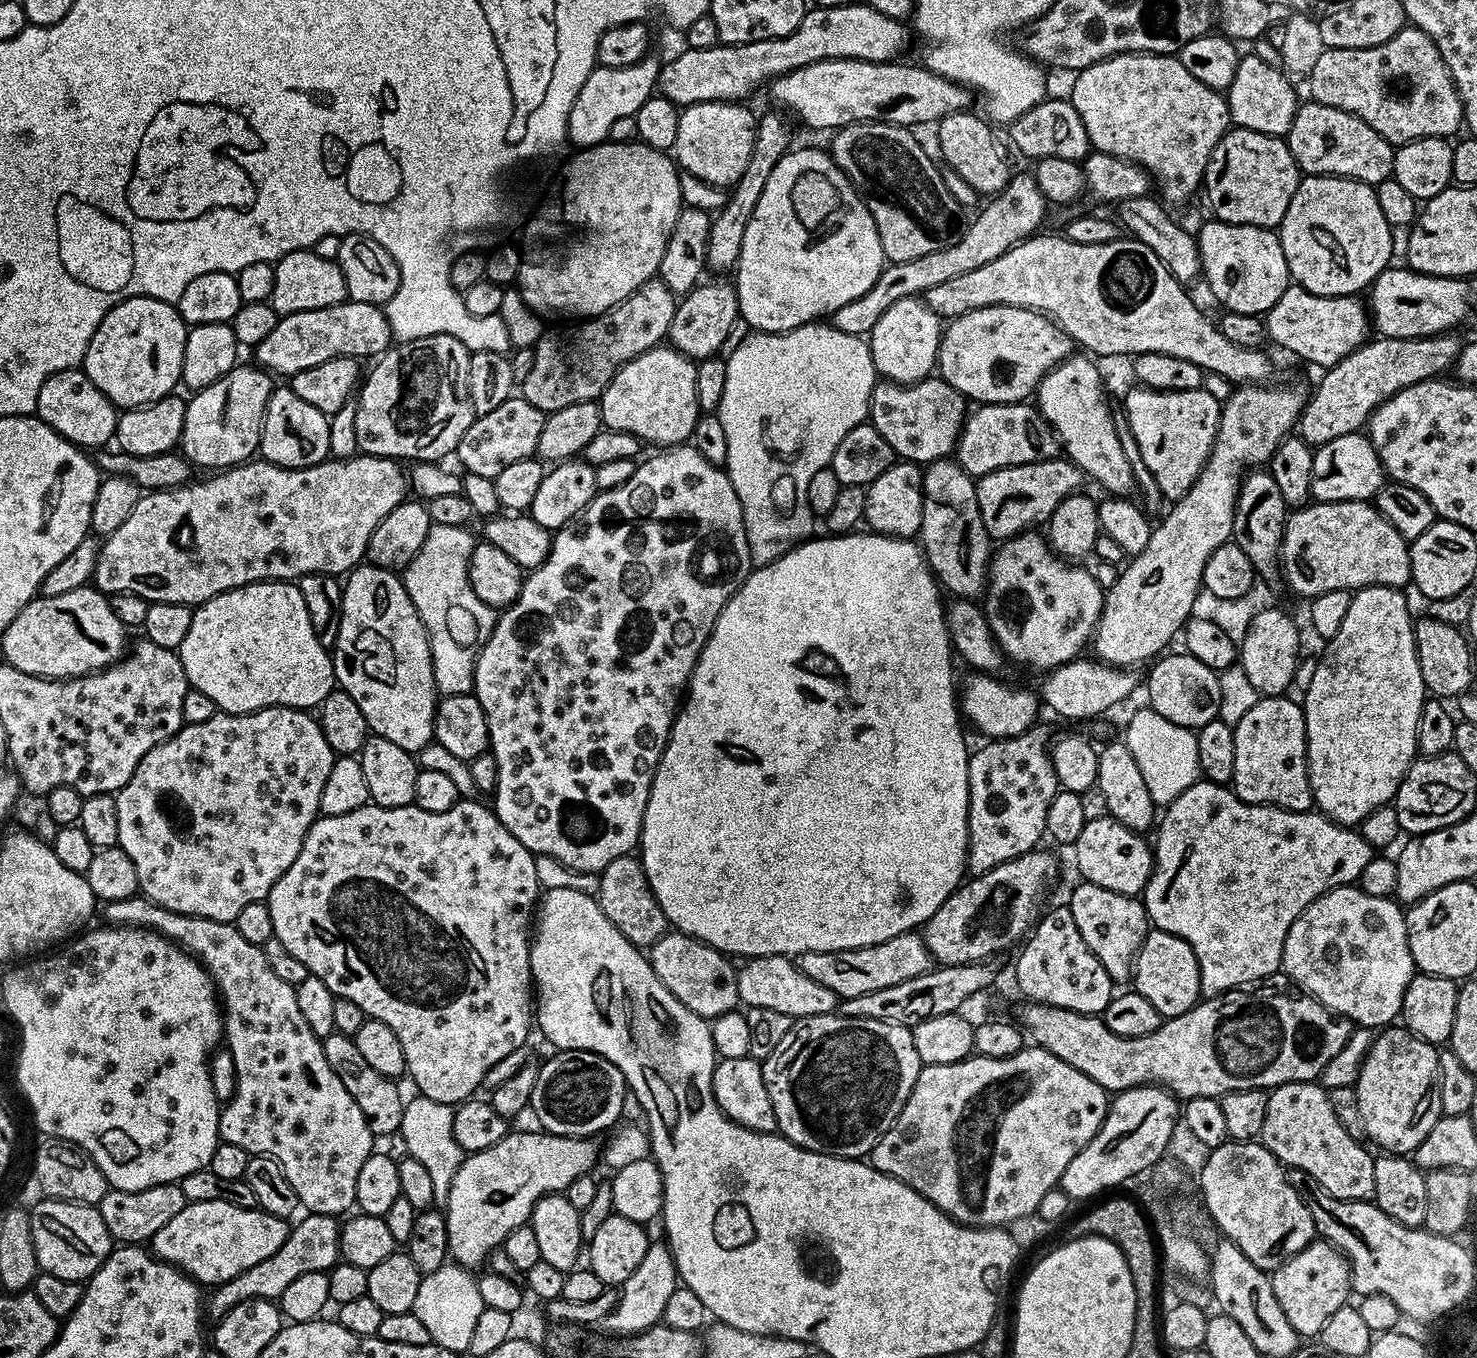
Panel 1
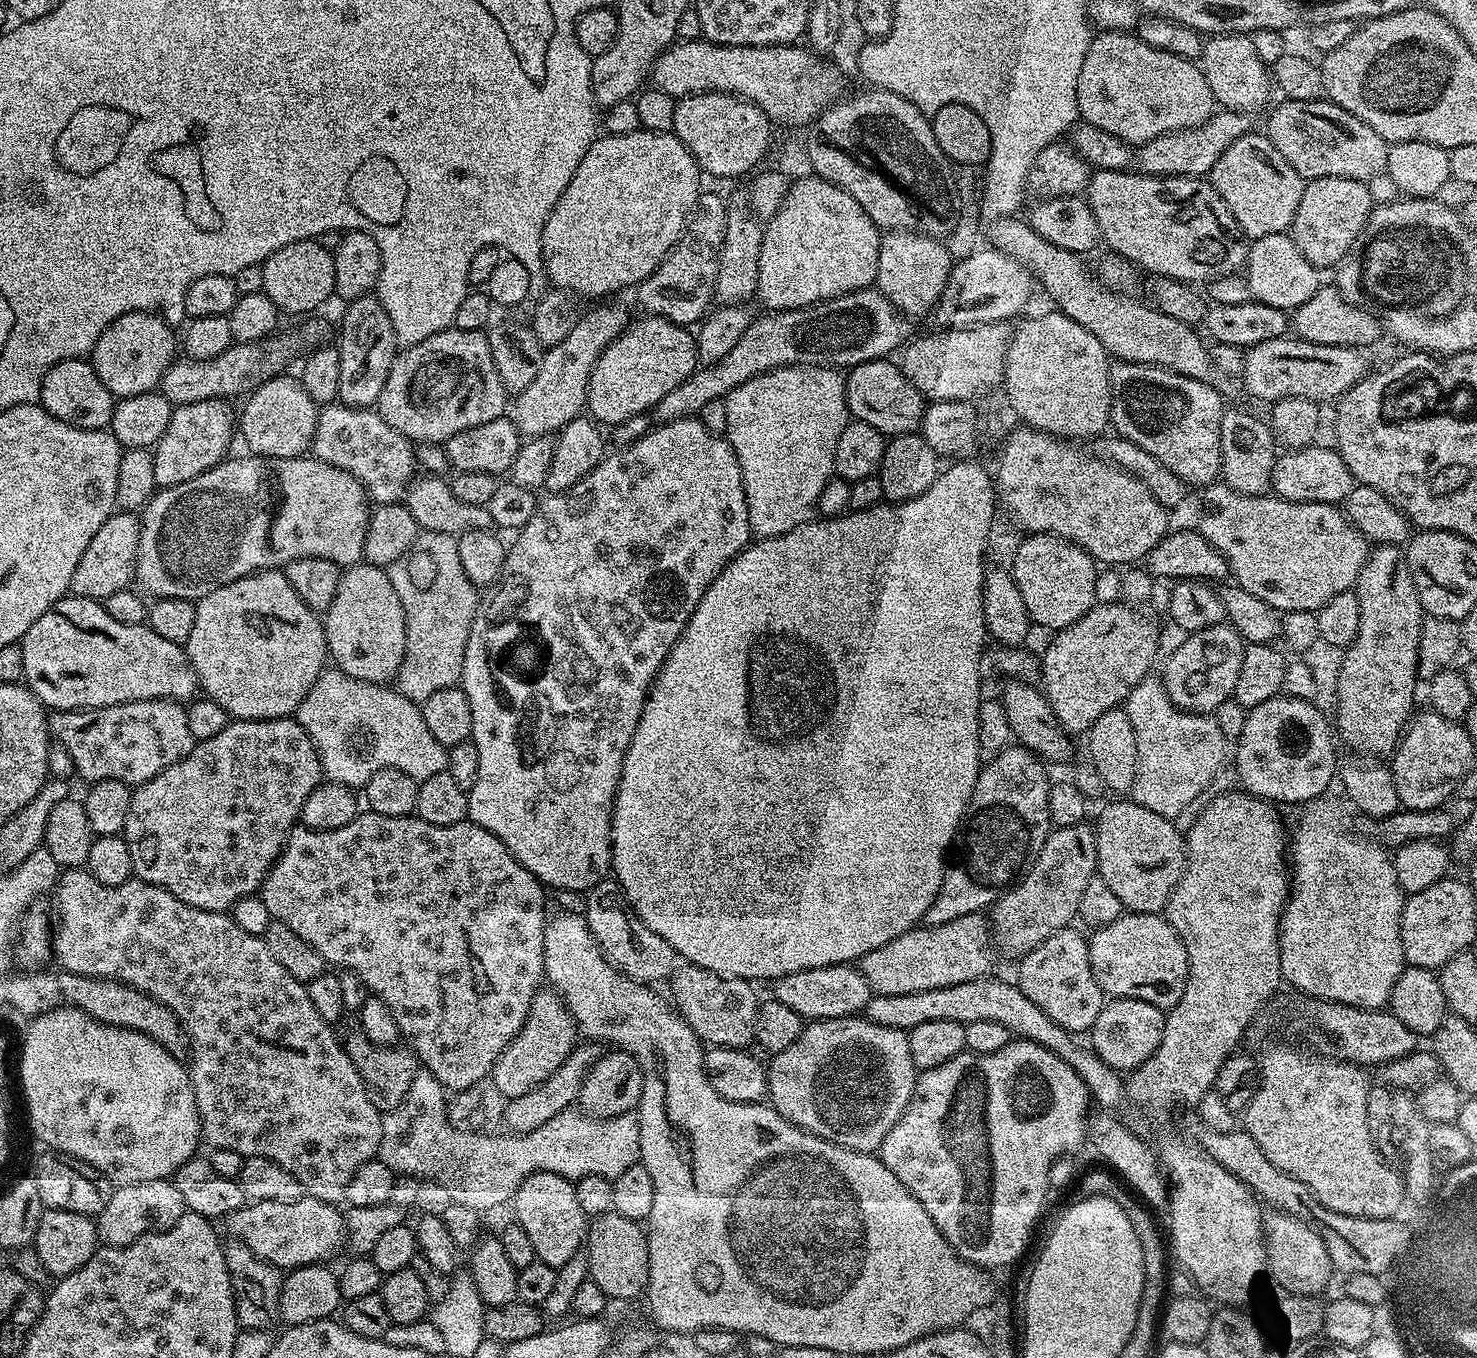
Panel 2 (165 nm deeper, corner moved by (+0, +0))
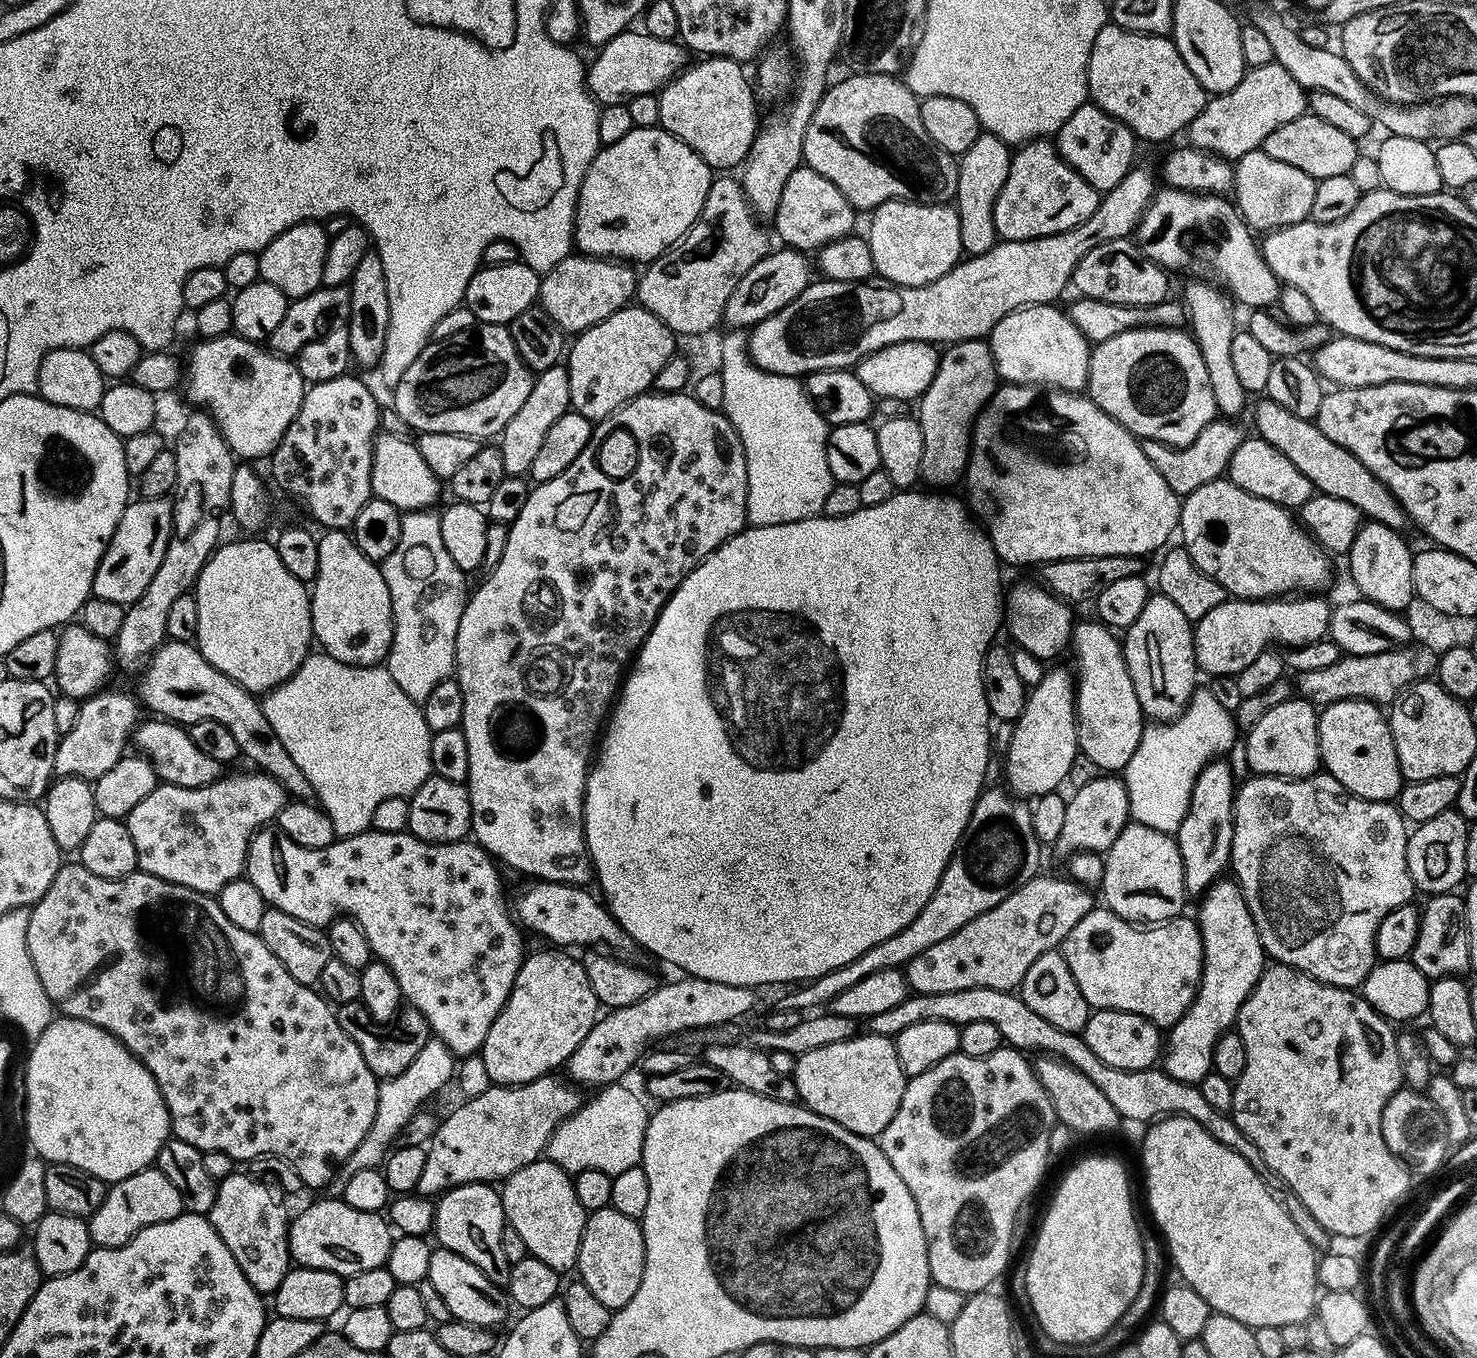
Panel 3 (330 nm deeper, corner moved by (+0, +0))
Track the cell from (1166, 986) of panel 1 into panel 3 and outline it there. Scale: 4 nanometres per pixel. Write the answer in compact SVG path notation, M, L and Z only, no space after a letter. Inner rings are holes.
M1093 906L1082 922L1066 934L1062 945L1066 966L1070 966L1070 974L1089 1009L1113 1008L1138 1014L1161 1030L1171 1029L1173 1024L1179 1022L1200 991L1200 975L1204 969L1204 943L1200 937L1199 923L1186 917L1181 914L1175 920L1165 920L1162 924L1137 926L1109 908Z

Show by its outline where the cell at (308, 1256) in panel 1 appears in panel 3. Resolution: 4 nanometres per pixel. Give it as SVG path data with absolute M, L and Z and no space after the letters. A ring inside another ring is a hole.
M549 1074L529 1084L491 1086L477 1096L467 1097L462 1102L465 1104L458 1105L448 1117L445 1115L441 1119L437 1132L427 1145L426 1166L422 1170L422 1178L418 1178L416 1192L425 1198L436 1198L463 1184L503 1182L522 1170L522 1166L541 1159L556 1127L578 1111L582 1103L582 1096L576 1093L579 1091L567 1079L559 1080L558 1077Z

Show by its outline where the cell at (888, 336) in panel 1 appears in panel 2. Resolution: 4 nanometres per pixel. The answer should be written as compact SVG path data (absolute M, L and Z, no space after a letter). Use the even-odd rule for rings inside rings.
M892 230L880 241L876 284L893 308L905 317L924 316L927 312L929 315L940 303L953 263L948 249L937 237Z

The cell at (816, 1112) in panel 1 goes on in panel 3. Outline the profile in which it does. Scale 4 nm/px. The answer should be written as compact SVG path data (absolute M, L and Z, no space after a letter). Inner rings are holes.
M857 1034L846 1042L834 1042L830 1046L818 1046L816 1050L803 1052L796 1057L796 1068L790 1079L796 1086L796 1094L803 1107L822 1118L830 1118L830 1122L838 1122L838 1126L854 1134L869 1138L879 1137L886 1126L890 1126L890 1118L898 1114L906 1083L902 1062L898 1062L895 1039L871 1034Z

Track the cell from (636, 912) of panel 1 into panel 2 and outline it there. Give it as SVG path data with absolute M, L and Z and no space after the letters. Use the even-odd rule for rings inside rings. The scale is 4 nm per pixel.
M605 878L593 888L587 889L586 910L583 917L588 926L588 933L592 935L592 941L604 955L604 961L621 976L649 986L656 986L659 980L667 981L671 977L672 970L678 963L675 950L663 942L636 944L629 909L618 895L617 885L611 879ZM628 916L630 921L628 921Z

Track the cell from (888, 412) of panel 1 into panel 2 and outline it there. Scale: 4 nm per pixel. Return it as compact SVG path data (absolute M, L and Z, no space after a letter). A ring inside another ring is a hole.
M891 359L868 360L865 364L853 364L847 369L844 381L844 397L852 420L866 422L874 426L886 438L906 436L921 427L926 400L911 384L899 367L891 364Z

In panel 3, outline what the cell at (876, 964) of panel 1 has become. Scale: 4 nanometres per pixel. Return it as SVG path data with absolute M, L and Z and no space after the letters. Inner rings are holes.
M1033 876L1023 886L1015 888L1005 900L998 902L998 906L978 914L978 918L966 922L966 926L950 934L950 938L942 938L942 942L930 946L930 950L922 950L922 954L906 965L909 989L916 994L950 994L954 990L975 988L1003 992L1019 989L1026 978L1026 970L1030 970L1030 966L1034 966L1042 954L1059 949L1066 934L1070 934L1070 930L1074 930L1074 926L1078 926L1078 922L1082 922L1082 918L1094 906L1093 893L1089 889L1077 880L1061 876Z

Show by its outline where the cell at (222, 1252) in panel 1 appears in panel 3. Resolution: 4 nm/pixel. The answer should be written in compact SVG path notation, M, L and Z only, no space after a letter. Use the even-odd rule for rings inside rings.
M323 1198L308 1204L291 1217L288 1225L288 1250L301 1268L330 1270L339 1276L353 1276L358 1270L383 1268L394 1239L389 1221L379 1212L354 1210L343 1198Z

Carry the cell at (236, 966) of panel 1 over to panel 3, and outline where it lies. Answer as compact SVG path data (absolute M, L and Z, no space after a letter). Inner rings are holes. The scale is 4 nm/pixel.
M64 862L61 863L54 882L50 882L50 890L46 890L46 894L42 894L42 898L37 904L31 905L28 914L28 929L26 930L26 946L30 950L30 962L34 962L34 970L42 982L42 990L46 990L46 994L52 999L53 1005L59 1011L61 1008L64 1011L61 1013L65 1017L73 1020L85 1020L102 1030L106 1030L111 1036L118 1037L150 1070L150 1074L154 1078L154 1082L158 1086L158 1090L168 1107L168 1116L172 1120L171 1135L175 1139L182 1142L190 1142L190 1146L194 1146L203 1153L221 1152L222 1154L230 1154L230 1158L234 1162L240 1162L240 1160L251 1162L257 1156L281 1156L282 1159L294 1166L298 1178L302 1178L305 1186L309 1189L311 1187L323 1189L332 1181L337 1170L344 1166L350 1158L350 1154L354 1154L354 1150L358 1147L358 1142L362 1142L362 1138L366 1138L376 1113L378 1078L372 1073L370 1066L366 1066L366 1058L362 1058L362 1050L350 1038L350 1034L346 1034L346 1030L342 1030L342 1026L338 1026L333 1005L315 987L298 982L298 978L293 978L290 970L286 970L286 966L282 966L282 962L278 962L278 958L274 958L274 954L270 954L266 942L262 942L259 934L242 930L242 926L234 926L234 922L230 922L230 918L226 918L219 899L213 898L209 893L190 890L181 884L171 884L162 878L151 876L148 872L139 870L131 872L129 876L124 876L120 880L111 880L110 878L96 876L90 870L86 870L86 866L82 863L73 862L73 864L68 864L68 862Z

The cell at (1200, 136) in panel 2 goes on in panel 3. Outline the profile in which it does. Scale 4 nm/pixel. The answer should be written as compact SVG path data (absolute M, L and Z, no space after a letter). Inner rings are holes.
M1273 62L1266 66L1248 68L1242 82L1238 82L1238 86L1234 86L1234 90L1213 95L1198 114L1198 118L1194 118L1194 122L1188 124L1187 143L1193 148L1201 148L1203 152L1221 156L1223 160L1235 162L1246 154L1257 151L1263 145L1264 140L1270 138L1270 134L1274 134L1274 130L1278 130L1278 126L1286 126L1286 122L1294 122L1294 118L1305 115L1305 112L1305 89L1301 88L1294 78L1290 78L1290 74L1286 74L1286 70L1281 64Z

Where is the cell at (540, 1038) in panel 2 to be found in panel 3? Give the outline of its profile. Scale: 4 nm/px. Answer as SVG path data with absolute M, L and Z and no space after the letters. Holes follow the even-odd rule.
M548 951L552 952L525 955L510 998L502 1006L498 1018L494 1018L490 1034L486 1034L482 1057L493 1085L529 1084L538 1078L555 1073L559 1064L560 1067L567 1065L570 1054L578 1050L582 1038L586 1038L586 1034L590 1034L590 1030L596 1025L602 1005L590 986L590 978L586 978L583 963L577 957L575 960L574 957L567 956L564 953L567 951Z

